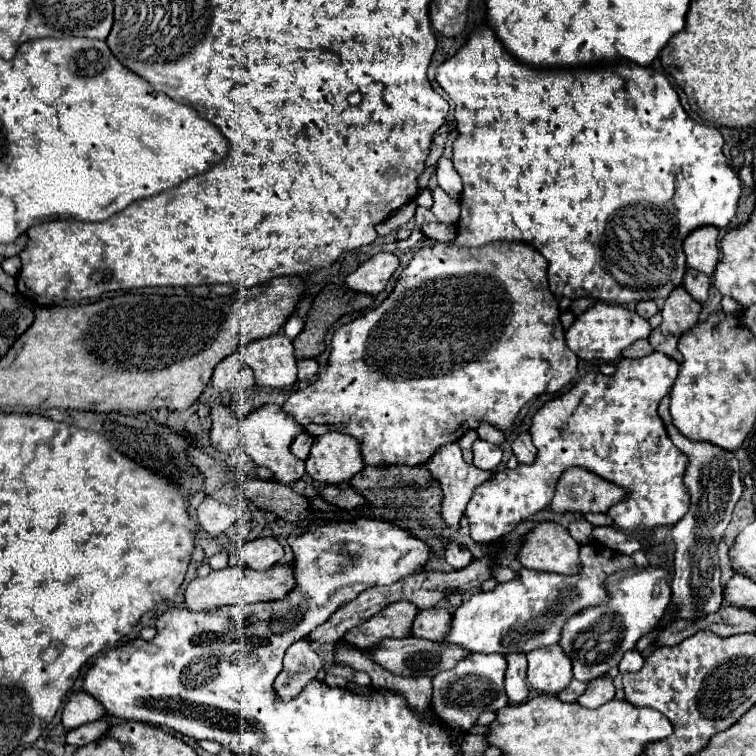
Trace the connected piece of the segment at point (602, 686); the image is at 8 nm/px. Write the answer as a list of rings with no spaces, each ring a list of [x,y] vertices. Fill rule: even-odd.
[[[608,678],[592,680],[586,688],[586,692],[576,700],[584,708],[598,708],[614,698],[614,684]]]

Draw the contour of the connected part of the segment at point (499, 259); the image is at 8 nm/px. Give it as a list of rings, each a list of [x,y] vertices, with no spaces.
[[[436,242],[434,246],[426,246],[414,254],[410,264],[402,270],[402,274],[396,280],[396,288],[392,294],[374,310],[366,312],[364,316],[352,320],[350,324],[344,324],[338,328],[332,336],[332,350],[328,358],[328,366],[324,372],[318,374],[318,380],[302,390],[296,390],[288,396],[284,402],[284,412],[290,414],[310,436],[320,436],[324,432],[342,432],[348,436],[354,436],[360,442],[362,460],[366,466],[392,466],[392,464],[406,464],[406,466],[418,466],[426,464],[426,460],[440,448],[452,442],[458,442],[464,432],[476,430],[482,422],[492,424],[498,430],[506,430],[514,424],[518,412],[526,402],[532,398],[546,394],[546,392],[558,392],[562,386],[566,386],[578,368],[576,354],[566,346],[564,340],[564,328],[560,324],[560,310],[558,300],[548,288],[548,262],[542,254],[538,254],[536,248],[522,244],[522,242],[490,242],[480,248],[458,248],[450,244]]]

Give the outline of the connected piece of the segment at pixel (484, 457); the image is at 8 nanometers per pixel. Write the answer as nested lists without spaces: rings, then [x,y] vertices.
[[[478,440],[472,448],[474,452],[474,464],[476,468],[482,470],[494,470],[496,464],[500,464],[500,448],[486,442],[486,440]]]

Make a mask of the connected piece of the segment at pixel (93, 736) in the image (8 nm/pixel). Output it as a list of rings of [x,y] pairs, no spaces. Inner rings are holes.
[[[96,720],[96,722],[90,722],[90,724],[84,724],[76,730],[70,730],[66,734],[66,744],[72,744],[72,746],[84,746],[88,742],[94,742],[98,738],[104,736],[104,732],[108,730],[108,724],[104,720]]]

